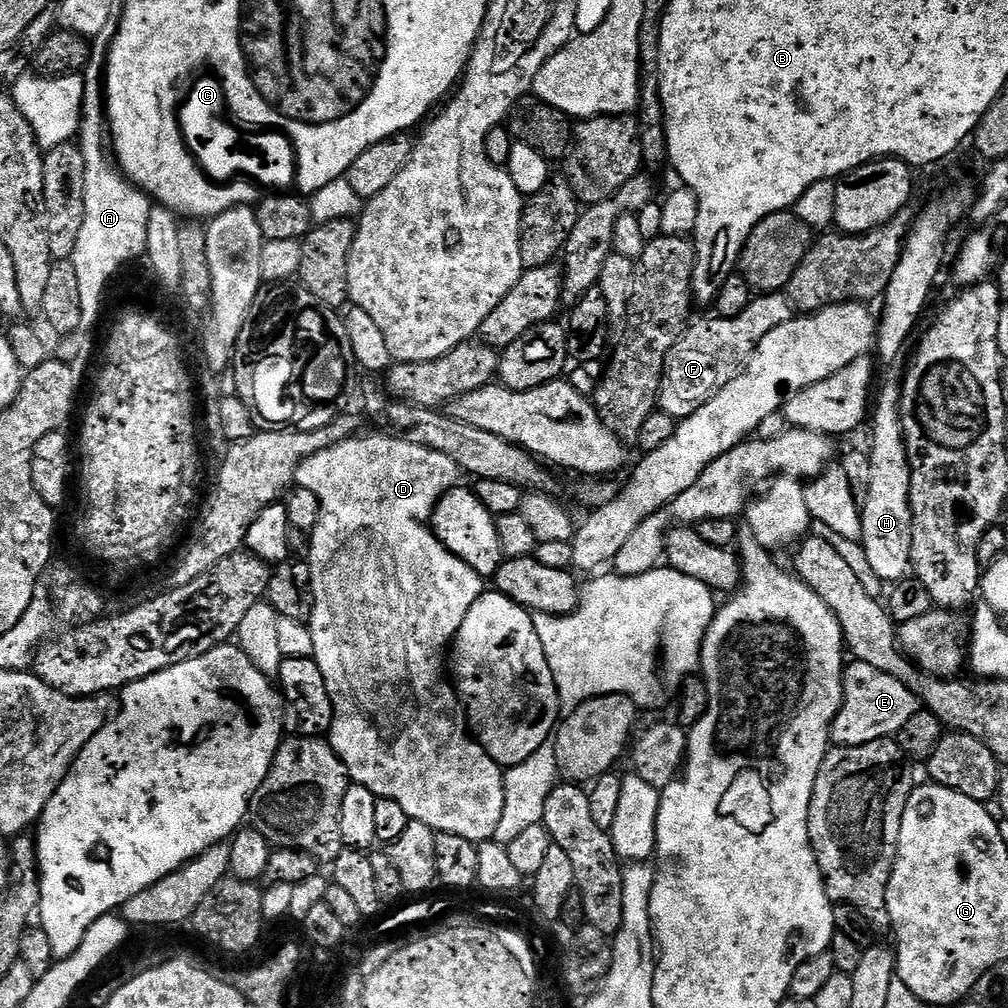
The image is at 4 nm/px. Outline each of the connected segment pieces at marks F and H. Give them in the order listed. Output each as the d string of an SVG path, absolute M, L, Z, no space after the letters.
M760 294L753 299L747 310L738 314L738 318L733 320L711 319L706 321L701 328L694 329L693 332L692 329L685 331L684 339L674 345L664 363L664 377L660 379L658 408L659 411L673 416L678 422L694 414L694 410L706 406L706 402L710 402L710 398L714 398L718 390L722 390L739 372L744 371L749 356L756 353L756 347L760 345L762 338L770 334L770 330L778 330L778 326L794 319L794 305L784 294Z
M899 375L892 376L884 385L879 385L874 396L874 407L870 412L872 424L872 448L868 452L871 469L870 490L866 502L860 508L861 538L864 547L864 563L867 571L880 580L899 582L909 575L912 566L912 511L910 510L910 466L908 451L904 445L904 431L900 421L900 386Z

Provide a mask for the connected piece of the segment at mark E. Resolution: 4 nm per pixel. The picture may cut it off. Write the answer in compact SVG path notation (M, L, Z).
M859 662L849 665L842 672L842 699L839 710L832 717L831 743L849 748L903 733L907 722L918 710L918 697L905 684L898 682L898 678L882 674L882 670L874 670L874 666Z

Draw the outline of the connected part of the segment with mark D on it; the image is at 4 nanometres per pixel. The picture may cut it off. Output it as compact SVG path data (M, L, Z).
M361 435L359 438L335 444L306 458L296 471L295 483L301 488L310 490L310 494L314 494L320 503L320 520L316 523L316 532L320 534L324 531L332 532L332 540L313 539L309 543L306 557L312 575L310 627L314 638L314 650L311 659L316 661L318 670L322 670L322 678L330 694L332 703L330 743L336 751L336 757L346 766L351 783L366 786L366 790L373 792L379 799L398 802L398 806L406 810L409 820L426 822L426 826L433 828L436 833L458 834L458 838L466 838L473 842L491 840L494 830L498 830L498 821L502 818L504 772L501 765L494 763L490 754L486 754L484 747L466 731L461 716L462 701L457 696L455 687L446 683L446 653L455 640L470 606L474 606L474 602L478 602L478 598L484 595L486 585L477 572L466 566L466 562L462 562L454 554L450 554L450 550L441 546L430 527L436 504L451 488L457 487L459 480L456 479L461 479L462 473L454 461L446 458L446 454L438 454L438 450L429 450L426 446L414 446L410 442L395 440L393 436L375 435Z

